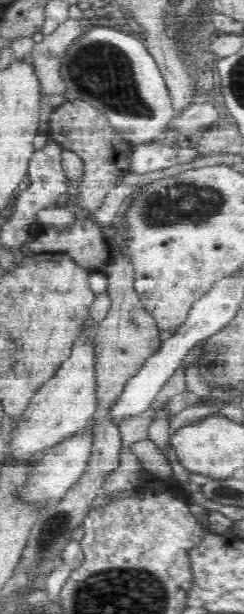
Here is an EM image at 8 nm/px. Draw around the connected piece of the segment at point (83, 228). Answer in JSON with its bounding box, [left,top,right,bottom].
[27,218,109,271]

